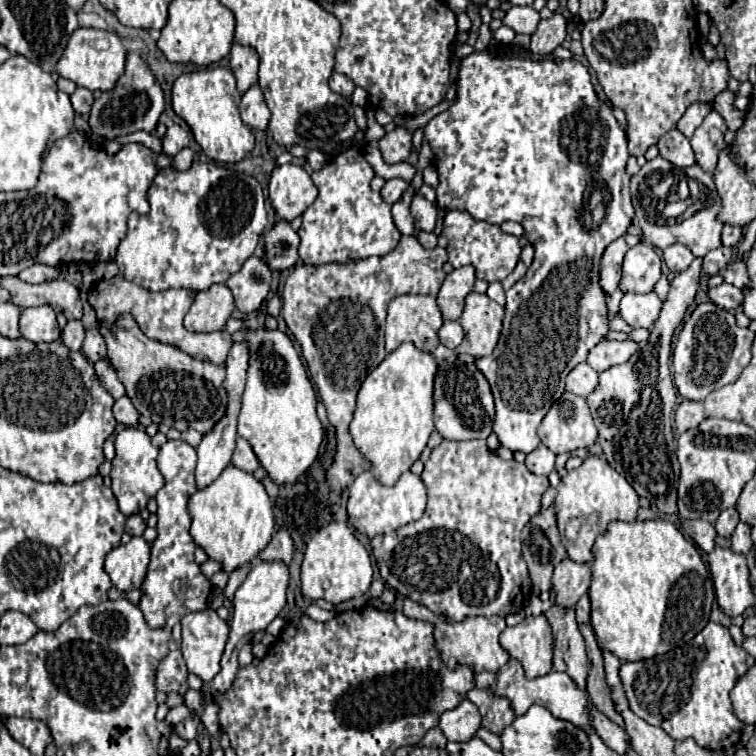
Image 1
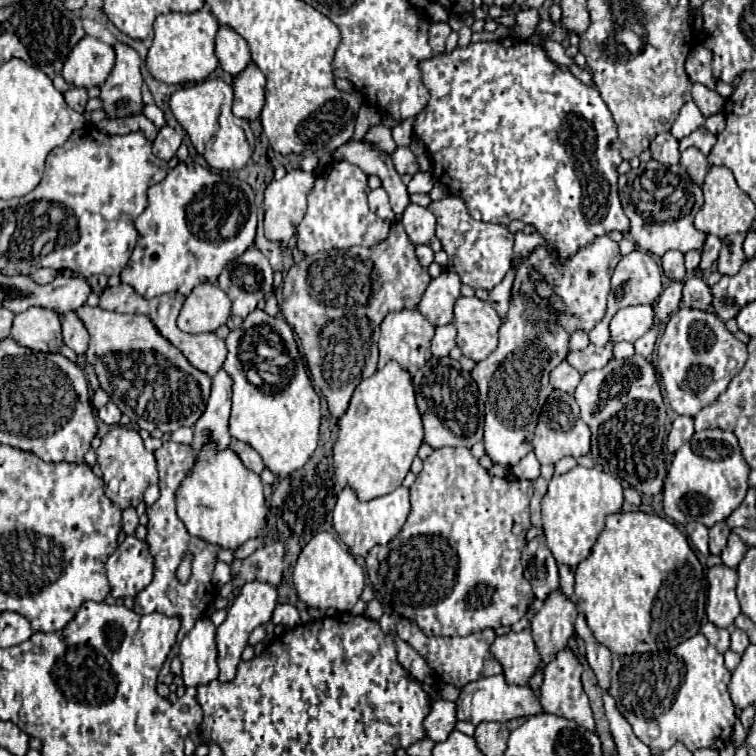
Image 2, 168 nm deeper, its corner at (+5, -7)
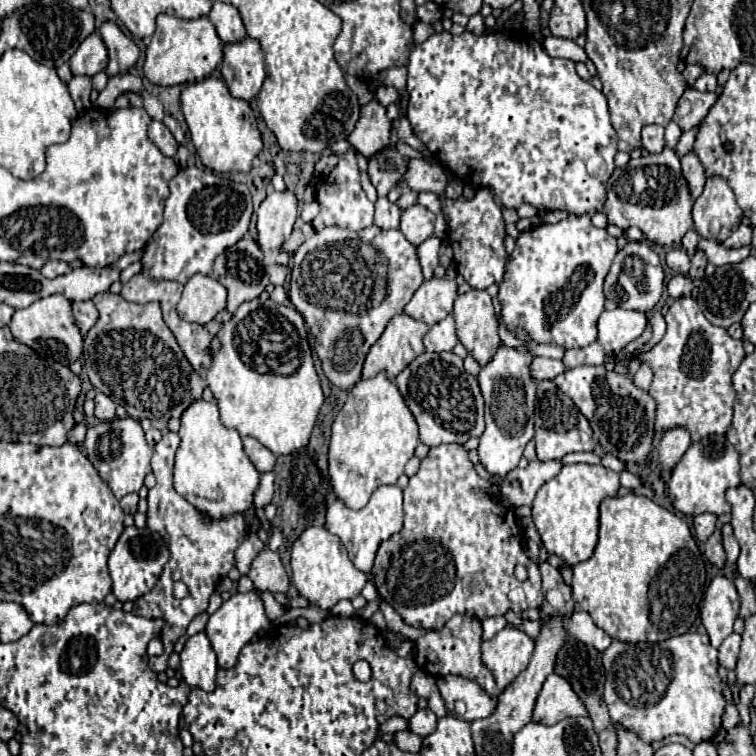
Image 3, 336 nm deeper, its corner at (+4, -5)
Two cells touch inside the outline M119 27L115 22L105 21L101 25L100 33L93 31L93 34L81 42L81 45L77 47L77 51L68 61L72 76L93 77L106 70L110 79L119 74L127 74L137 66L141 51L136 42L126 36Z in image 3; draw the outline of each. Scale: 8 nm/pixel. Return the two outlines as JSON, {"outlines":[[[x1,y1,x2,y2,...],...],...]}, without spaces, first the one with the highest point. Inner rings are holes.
{"outlines":[[[112,21,101,25,100,36,109,53,106,68,108,78,131,72,139,60,141,51,134,40,126,36,120,26]],[[93,31,81,45,77,47,68,66,72,76,93,77,99,72,106,70,109,62,109,53,105,43,101,39,100,33]]]}

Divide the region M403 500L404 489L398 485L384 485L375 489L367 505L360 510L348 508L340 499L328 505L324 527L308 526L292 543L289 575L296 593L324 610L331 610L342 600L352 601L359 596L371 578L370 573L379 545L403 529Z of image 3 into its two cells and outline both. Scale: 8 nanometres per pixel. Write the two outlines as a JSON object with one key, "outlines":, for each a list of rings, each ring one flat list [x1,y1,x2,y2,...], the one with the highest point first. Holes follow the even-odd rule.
{"outlines":[[[384,485,375,489,367,505,360,510,348,508,340,499,328,505,324,527,341,540,342,545,347,549,349,559,368,578,371,578,370,573,379,545,403,529,403,500,404,489,398,485]],[[308,526,292,543,290,551,291,586,296,593,324,610,331,610,342,600,353,600,361,594,370,578,355,567,347,549,335,534,325,527]]]}

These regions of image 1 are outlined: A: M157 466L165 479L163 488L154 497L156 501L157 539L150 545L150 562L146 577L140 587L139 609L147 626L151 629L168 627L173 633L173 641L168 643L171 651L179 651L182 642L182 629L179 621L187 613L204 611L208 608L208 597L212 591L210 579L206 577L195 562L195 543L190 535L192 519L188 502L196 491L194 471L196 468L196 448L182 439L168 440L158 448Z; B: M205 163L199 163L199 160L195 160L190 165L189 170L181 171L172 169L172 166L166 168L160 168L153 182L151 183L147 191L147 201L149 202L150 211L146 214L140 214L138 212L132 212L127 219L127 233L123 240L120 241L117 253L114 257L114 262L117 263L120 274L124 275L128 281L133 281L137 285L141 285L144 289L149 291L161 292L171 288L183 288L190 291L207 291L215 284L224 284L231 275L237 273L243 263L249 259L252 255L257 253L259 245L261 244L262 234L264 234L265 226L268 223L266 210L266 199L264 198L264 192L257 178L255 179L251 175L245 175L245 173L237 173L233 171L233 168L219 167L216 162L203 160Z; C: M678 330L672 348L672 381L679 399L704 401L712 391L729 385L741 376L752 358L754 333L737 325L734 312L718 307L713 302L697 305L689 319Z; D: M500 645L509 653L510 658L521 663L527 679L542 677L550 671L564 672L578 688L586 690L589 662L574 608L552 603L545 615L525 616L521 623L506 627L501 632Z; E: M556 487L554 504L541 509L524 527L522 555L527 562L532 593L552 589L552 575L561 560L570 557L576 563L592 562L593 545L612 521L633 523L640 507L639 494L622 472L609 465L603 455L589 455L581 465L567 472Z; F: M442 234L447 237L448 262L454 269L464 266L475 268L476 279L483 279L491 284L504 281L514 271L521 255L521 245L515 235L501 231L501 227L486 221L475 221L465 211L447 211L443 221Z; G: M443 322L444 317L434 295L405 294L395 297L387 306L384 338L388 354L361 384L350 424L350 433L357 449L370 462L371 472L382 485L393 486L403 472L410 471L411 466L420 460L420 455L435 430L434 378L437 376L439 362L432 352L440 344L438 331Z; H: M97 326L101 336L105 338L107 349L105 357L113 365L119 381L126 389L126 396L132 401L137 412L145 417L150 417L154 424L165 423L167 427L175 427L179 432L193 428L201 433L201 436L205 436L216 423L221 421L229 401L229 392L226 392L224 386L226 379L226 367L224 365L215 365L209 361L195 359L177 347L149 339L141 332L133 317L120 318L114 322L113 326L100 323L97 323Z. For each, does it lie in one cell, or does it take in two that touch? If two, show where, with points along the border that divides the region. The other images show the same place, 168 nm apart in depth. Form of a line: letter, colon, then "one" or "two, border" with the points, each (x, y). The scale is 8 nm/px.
A: one
B: one
C: one
D: two, border (543, 616), (546, 618), (552, 632), (553, 670)
E: two, border (554, 504), (560, 542), (568, 555)
F: one
G: two, border (388, 353), (406, 341), (412, 342), (418, 348), (431, 353)
H: one

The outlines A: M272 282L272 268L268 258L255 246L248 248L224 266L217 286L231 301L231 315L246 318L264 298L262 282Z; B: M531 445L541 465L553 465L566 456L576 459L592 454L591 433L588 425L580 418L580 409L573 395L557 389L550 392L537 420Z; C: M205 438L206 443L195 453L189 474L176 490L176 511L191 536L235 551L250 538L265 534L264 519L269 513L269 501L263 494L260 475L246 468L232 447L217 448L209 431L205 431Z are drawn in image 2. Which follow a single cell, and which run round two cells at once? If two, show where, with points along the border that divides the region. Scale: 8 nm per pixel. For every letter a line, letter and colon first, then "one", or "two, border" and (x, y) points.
A: one
B: one
C: one

